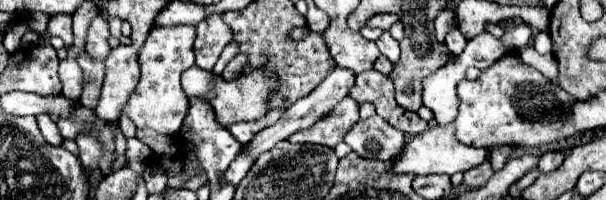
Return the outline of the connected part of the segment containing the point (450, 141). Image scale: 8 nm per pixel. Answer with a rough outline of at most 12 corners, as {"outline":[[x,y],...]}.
{"outline":[[454,124],[408,138],[396,174],[456,174],[488,160]]}

